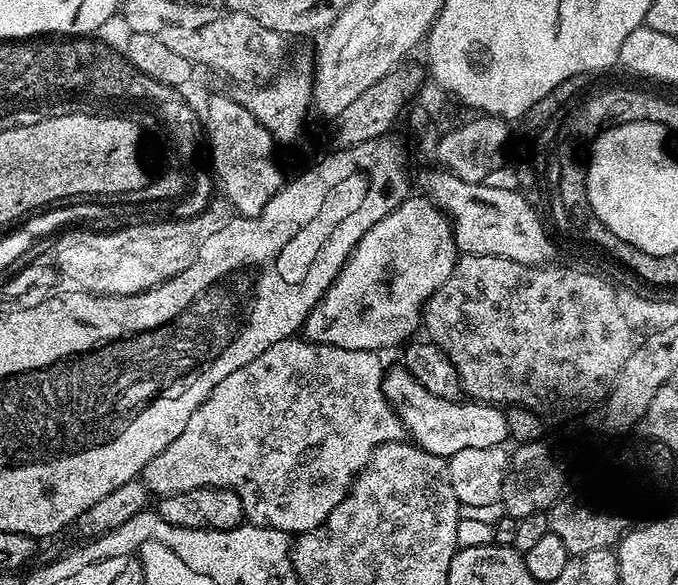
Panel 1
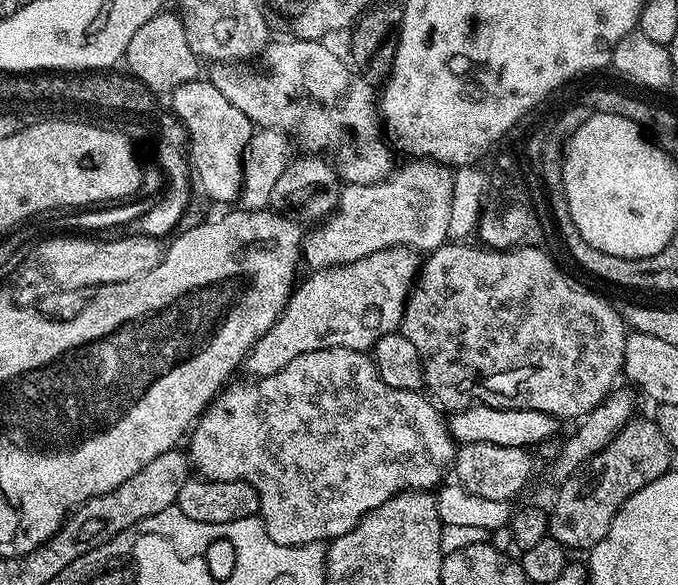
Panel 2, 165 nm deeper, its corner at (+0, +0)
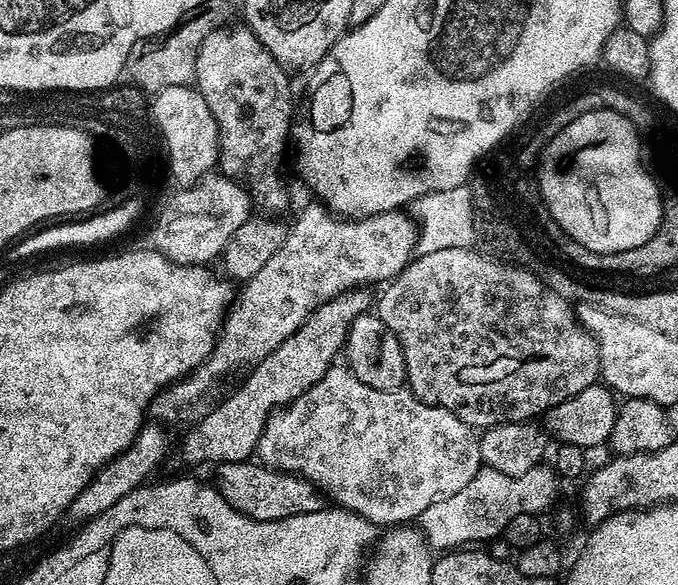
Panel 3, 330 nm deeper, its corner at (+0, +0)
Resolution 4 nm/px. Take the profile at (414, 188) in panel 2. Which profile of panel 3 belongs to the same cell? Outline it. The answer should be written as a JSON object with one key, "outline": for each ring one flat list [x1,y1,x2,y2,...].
{"outline":[[319,202,308,204,296,216,296,221,290,224,286,238,278,250,266,261,266,266,254,274,254,278,243,281,241,290,235,297,234,303,224,318,224,327,220,330,220,337,210,355,190,375,168,385,152,399,150,416,153,421,163,421,168,424,187,425,193,419,192,404,196,404,223,376,236,372,239,368,247,369,254,366,262,358,266,358,275,348,282,346,302,322,315,308,330,302,338,294,348,288,372,286,375,280,387,282,397,276,413,259,416,252,416,233,418,225,407,211,379,212,373,216,359,218,341,218,333,214]]}

